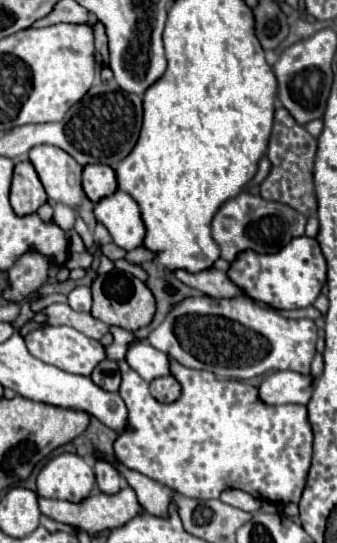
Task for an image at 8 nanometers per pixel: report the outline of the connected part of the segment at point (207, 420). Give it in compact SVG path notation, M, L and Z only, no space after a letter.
M169 357L171 375L181 383L183 395L175 403L159 403L149 393L149 383L141 379L125 359L121 367L119 395L129 409L129 429L119 433L115 441L115 459L121 459L127 467L165 483L169 489L195 497L195 499L219 499L225 489L241 489L253 497L269 499L273 503L297 503L305 489L305 479L311 467L313 433L307 419L305 405L277 405L269 407L259 401L257 389L241 381L221 381L211 371L197 371L183 367Z

